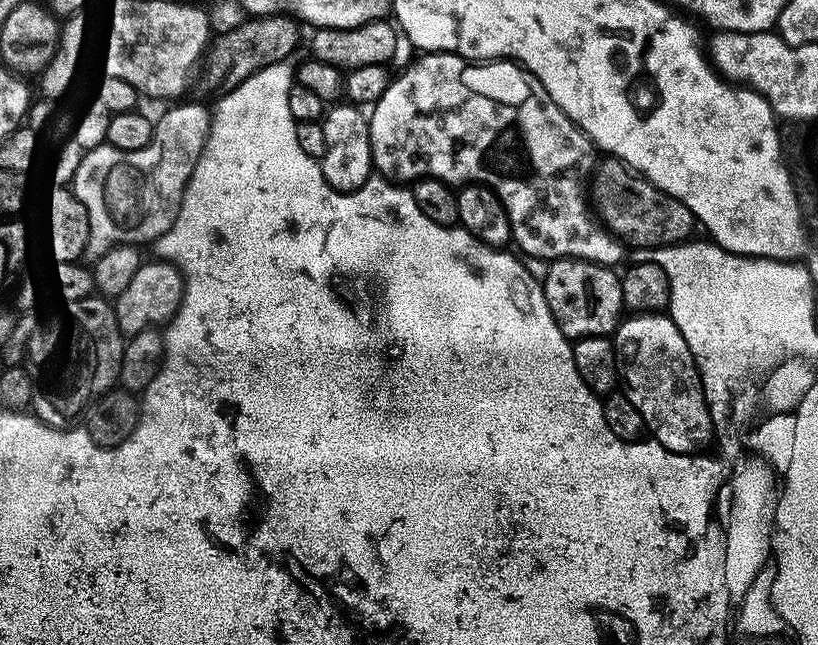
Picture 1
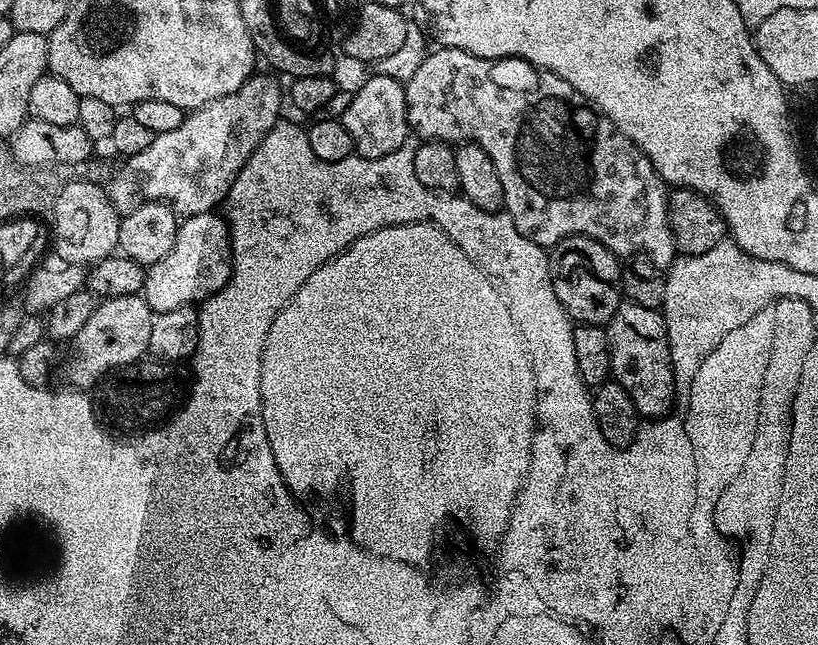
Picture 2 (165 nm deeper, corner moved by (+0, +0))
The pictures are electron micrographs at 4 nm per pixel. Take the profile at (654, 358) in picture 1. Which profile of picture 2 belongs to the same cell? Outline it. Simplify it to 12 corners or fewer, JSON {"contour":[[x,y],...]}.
{"contour":[[621,303],[606,325],[612,365],[644,412],[675,401],[656,312]]}

